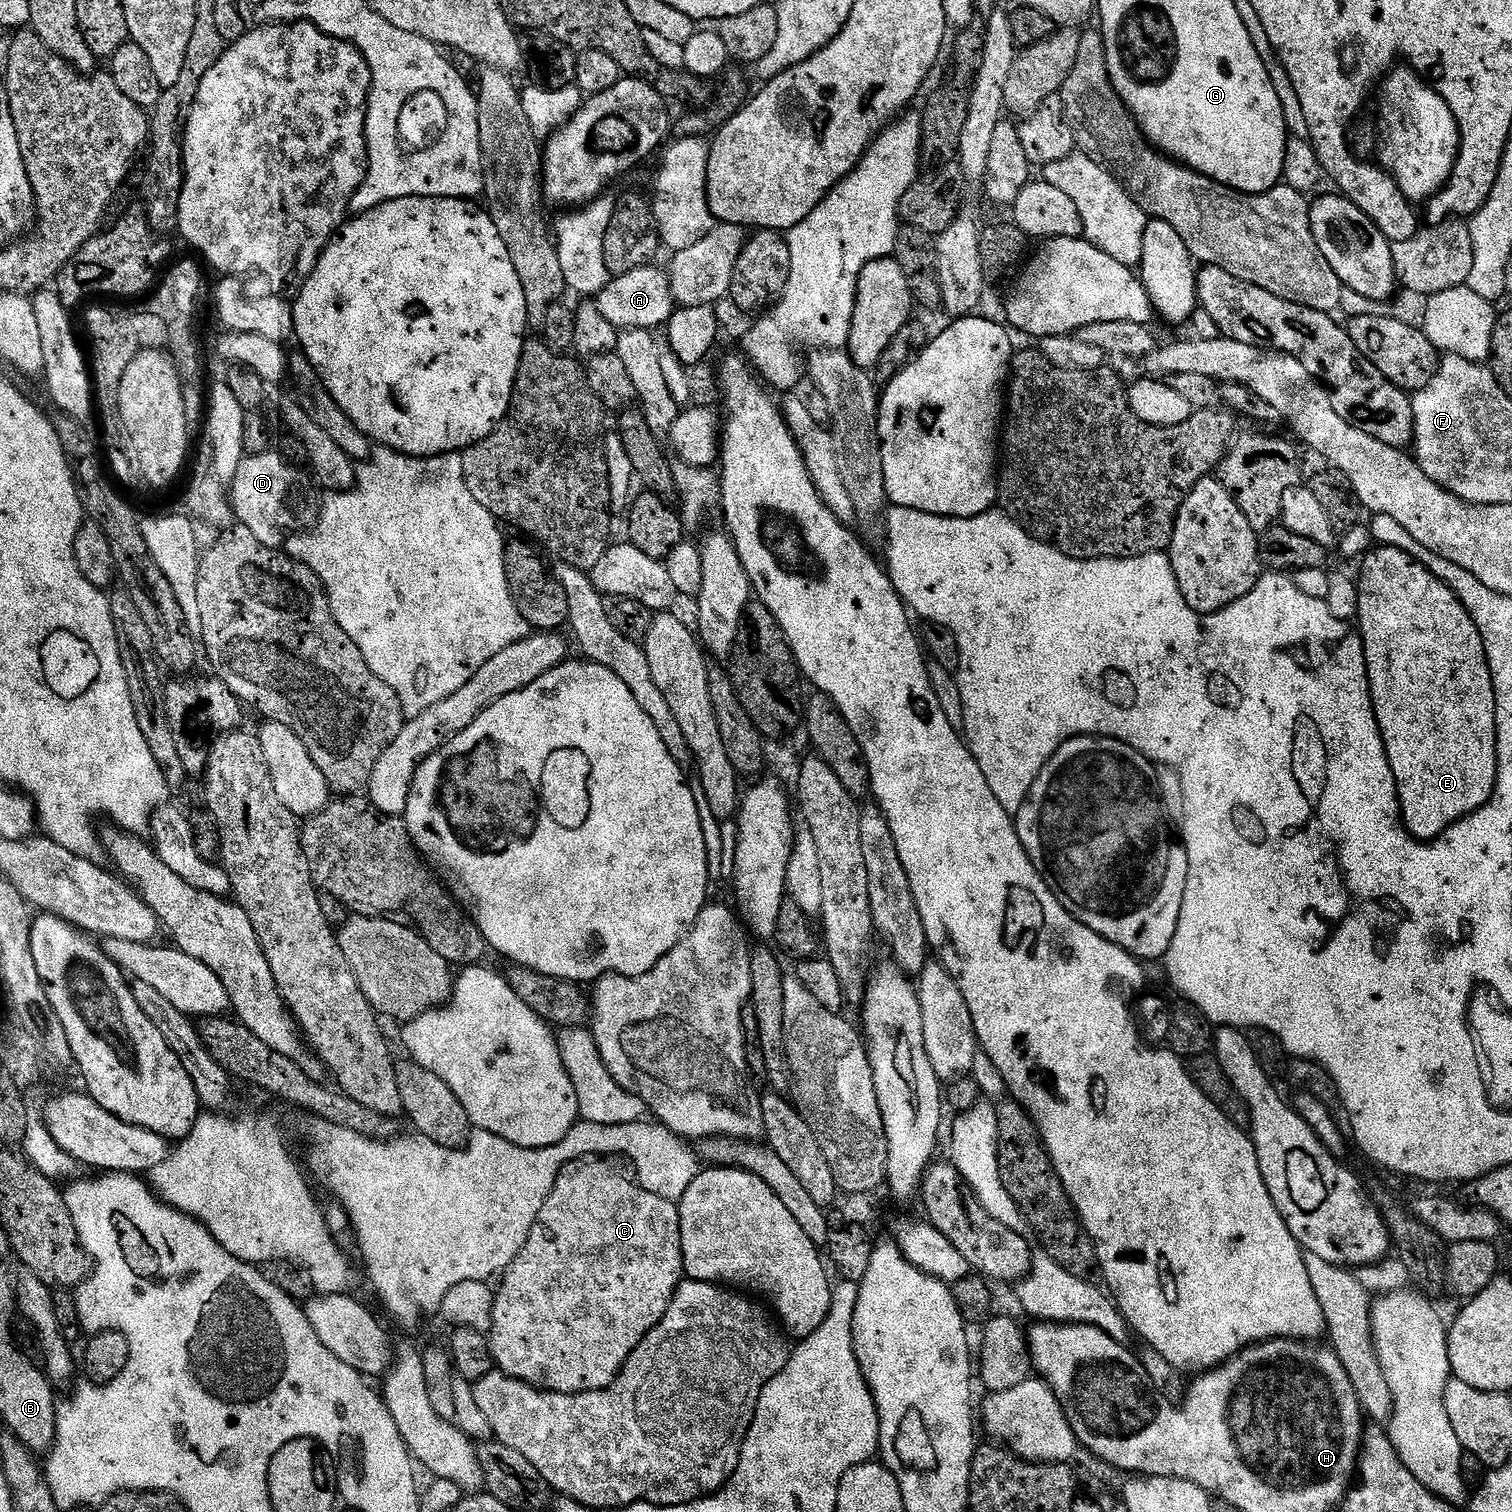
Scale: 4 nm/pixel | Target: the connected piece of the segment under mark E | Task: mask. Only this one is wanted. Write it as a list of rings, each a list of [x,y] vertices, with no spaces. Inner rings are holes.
[[[1390,546],[1373,547],[1363,557],[1364,569],[1358,575],[1356,589],[1360,597],[1354,606],[1355,615],[1360,615],[1358,635],[1364,644],[1364,657],[1368,671],[1368,689],[1372,695],[1372,705],[1376,721],[1380,727],[1380,737],[1386,750],[1386,758],[1390,762],[1390,770],[1396,783],[1396,797],[1400,799],[1402,823],[1409,833],[1416,838],[1436,838],[1448,831],[1454,824],[1460,823],[1465,816],[1476,812],[1496,790],[1496,773],[1498,757],[1496,755],[1496,687],[1492,681],[1492,671],[1488,665],[1488,656],[1484,652],[1484,644],[1434,644],[1434,640],[1426,640],[1426,628],[1420,622],[1406,614],[1400,606],[1396,606],[1388,578],[1390,578]]]

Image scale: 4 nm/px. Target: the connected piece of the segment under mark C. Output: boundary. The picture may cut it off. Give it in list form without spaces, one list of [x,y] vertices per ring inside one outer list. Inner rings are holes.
[[[573,1162],[565,1164],[560,1169],[554,1190],[545,1199],[536,1223],[532,1225],[532,1233],[524,1243],[524,1249],[503,1273],[504,1285],[496,1292],[496,1306],[490,1329],[492,1359],[495,1367],[503,1375],[514,1380],[522,1380],[526,1384],[535,1384],[537,1388],[569,1394],[603,1390],[612,1383],[624,1361],[632,1355],[636,1345],[640,1343],[642,1339],[640,1328],[651,1330],[656,1327],[658,1318],[667,1312],[669,1303],[676,1295],[676,1290],[680,1287],[682,1277],[685,1275],[684,1255],[680,1253],[679,1207],[673,1201],[664,1200],[643,1186],[635,1188],[630,1181],[607,1172],[600,1164],[588,1164],[585,1168],[582,1165],[583,1163]]]

